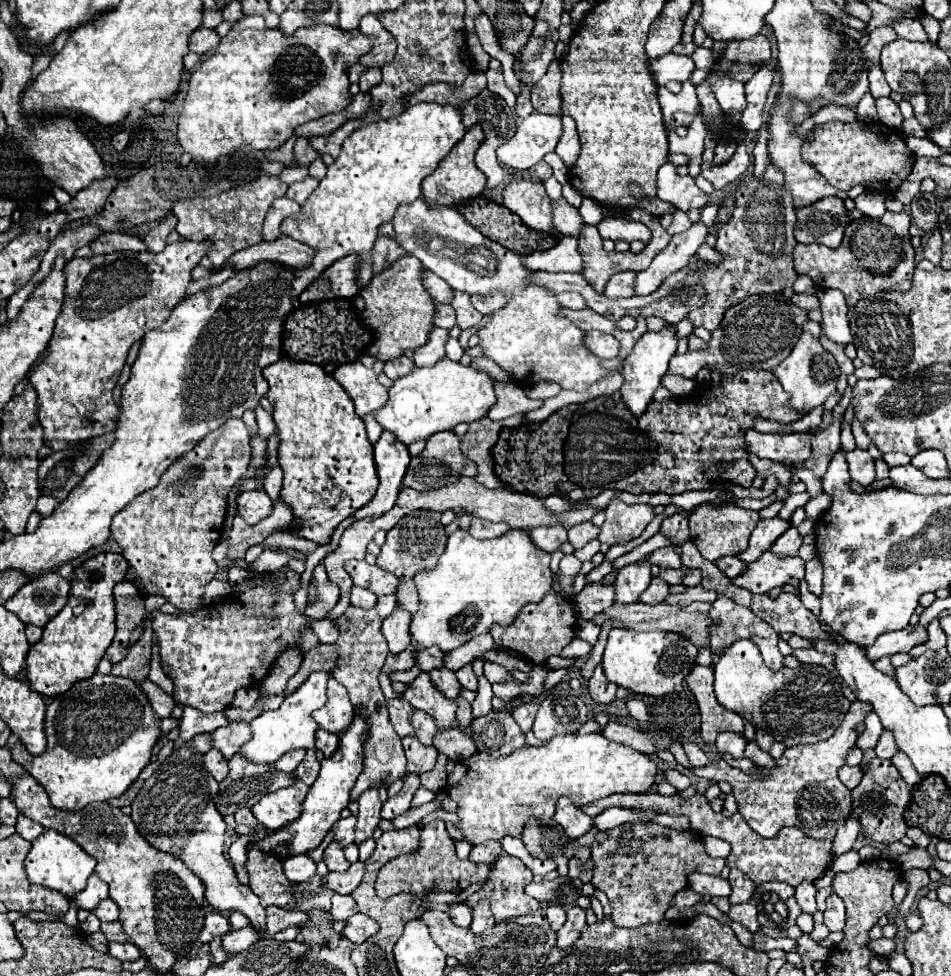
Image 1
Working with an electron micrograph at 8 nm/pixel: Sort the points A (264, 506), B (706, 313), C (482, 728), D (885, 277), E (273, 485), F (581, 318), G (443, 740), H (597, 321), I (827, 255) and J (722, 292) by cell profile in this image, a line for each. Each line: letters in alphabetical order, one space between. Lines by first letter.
A
B J
C
D I
E
F H
G

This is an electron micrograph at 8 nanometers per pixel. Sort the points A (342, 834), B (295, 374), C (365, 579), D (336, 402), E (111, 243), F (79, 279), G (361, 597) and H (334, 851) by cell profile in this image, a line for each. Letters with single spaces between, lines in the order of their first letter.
A
B D
C
E
F
G
H

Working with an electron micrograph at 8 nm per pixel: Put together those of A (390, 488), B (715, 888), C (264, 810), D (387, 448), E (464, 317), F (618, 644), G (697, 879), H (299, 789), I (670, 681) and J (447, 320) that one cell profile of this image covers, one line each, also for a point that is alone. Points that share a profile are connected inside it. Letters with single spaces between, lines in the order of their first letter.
A D
B G
C H
E
F I
J

